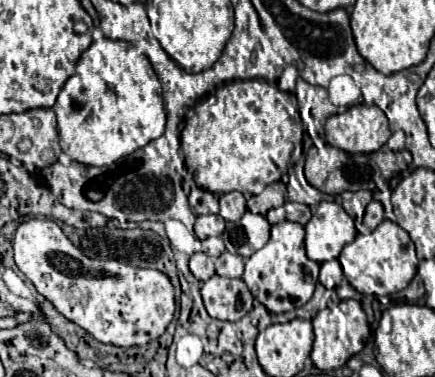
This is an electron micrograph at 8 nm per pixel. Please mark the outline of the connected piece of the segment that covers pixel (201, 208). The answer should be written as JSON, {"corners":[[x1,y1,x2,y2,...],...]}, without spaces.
{"corners":[[194,186,190,191,188,201,194,210,196,219,200,215,219,215,219,200,214,193]]}

